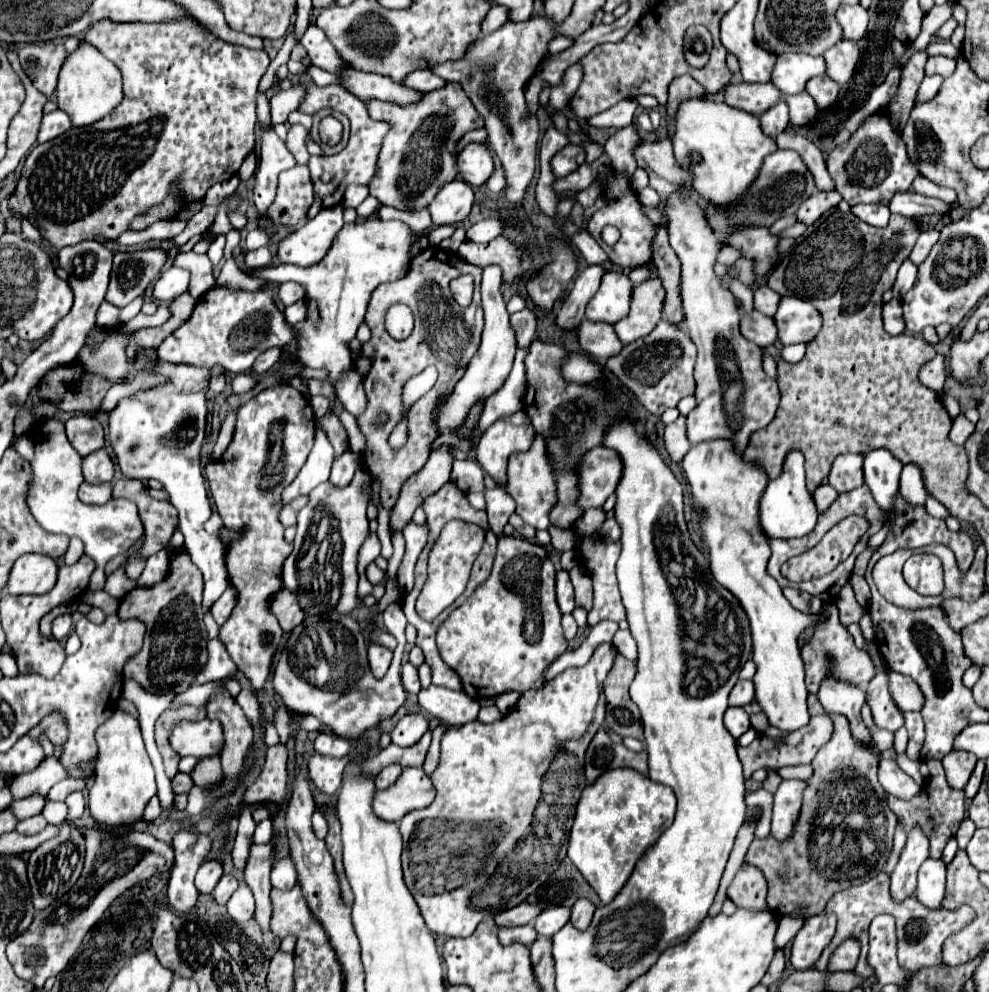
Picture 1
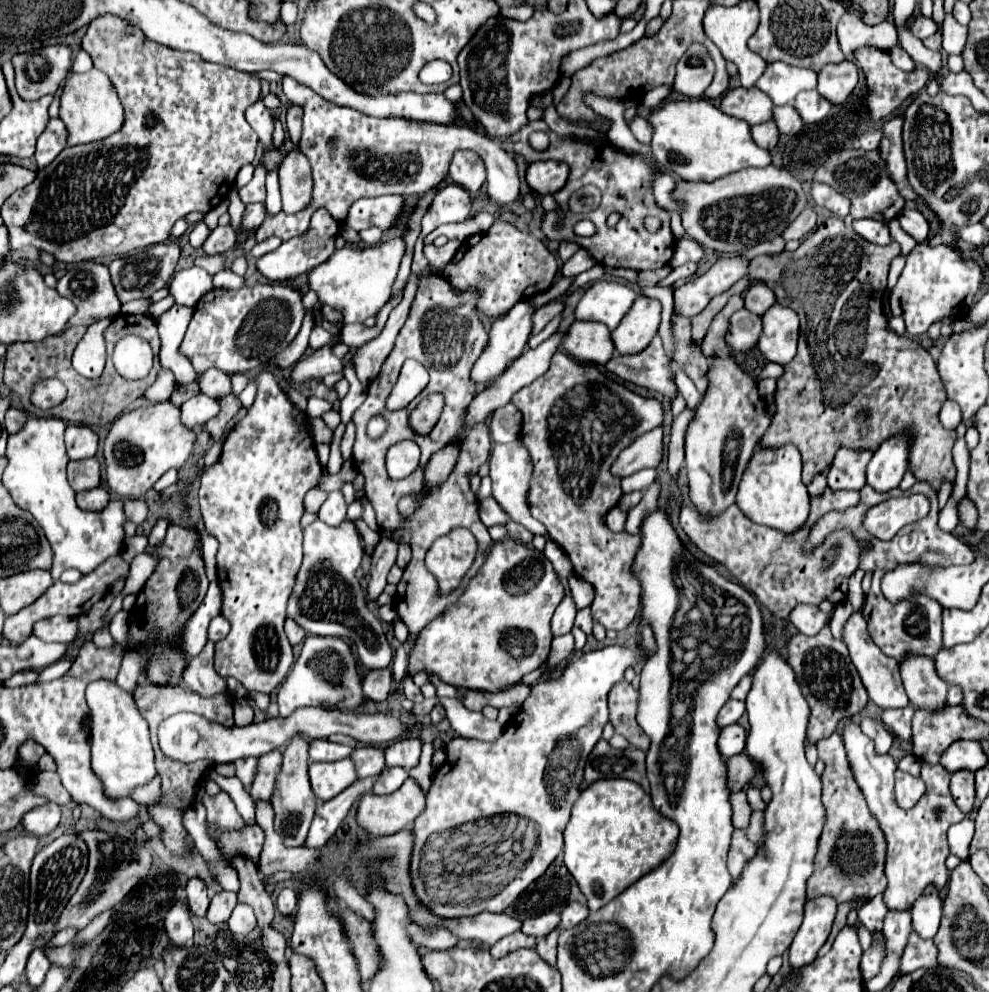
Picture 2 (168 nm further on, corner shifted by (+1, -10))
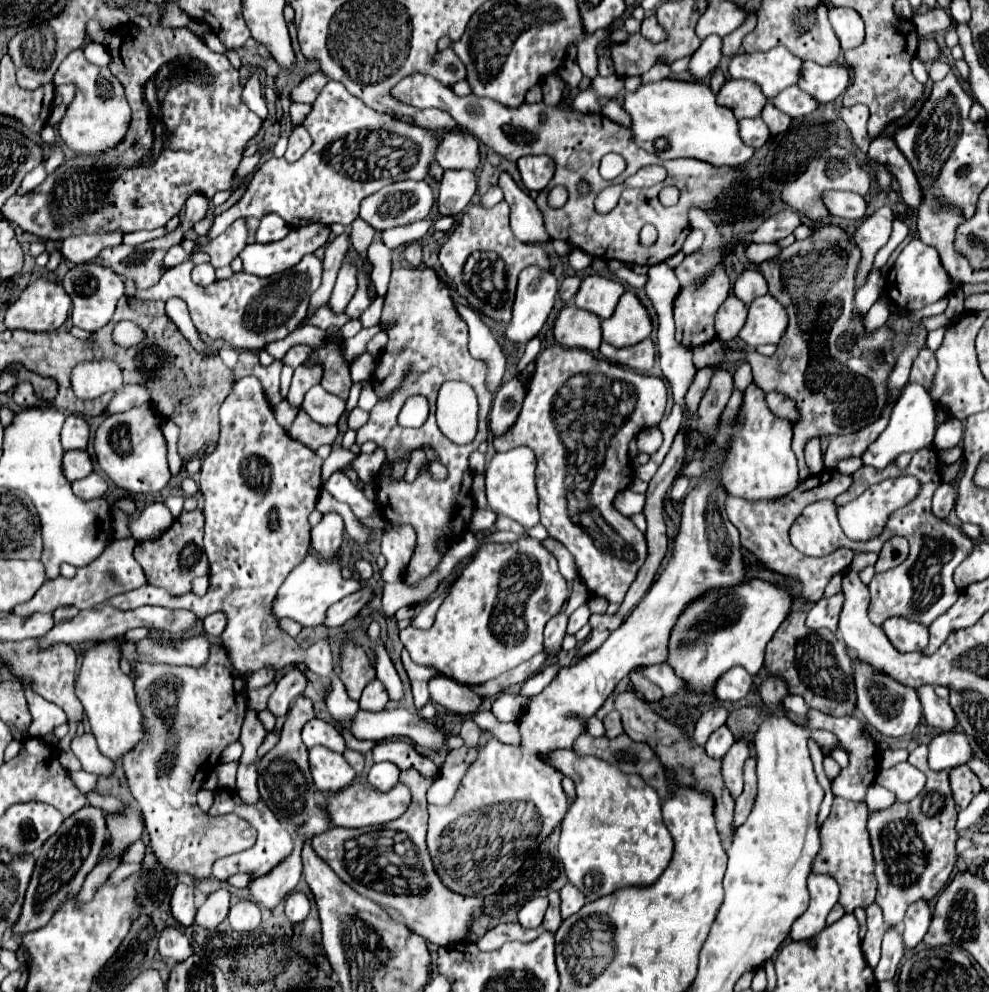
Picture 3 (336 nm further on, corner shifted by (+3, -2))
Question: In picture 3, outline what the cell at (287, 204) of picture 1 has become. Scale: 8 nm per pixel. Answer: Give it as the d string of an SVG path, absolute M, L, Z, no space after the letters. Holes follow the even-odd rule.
M297 126L291 136L289 136L289 146L287 146L287 152L285 152L285 158L289 162L295 162L297 158L301 158L311 146L311 136L309 132L303 128L303 126Z

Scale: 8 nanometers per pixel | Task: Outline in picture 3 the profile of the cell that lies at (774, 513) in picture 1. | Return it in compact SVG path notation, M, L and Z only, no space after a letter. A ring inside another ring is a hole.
M751 382L743 390L743 404L737 412L737 434L725 450L725 460L719 472L713 472L713 478L721 478L721 484L731 496L745 500L773 500L789 494L797 488L797 458L791 450L793 424L787 418L775 416L767 402L765 392Z

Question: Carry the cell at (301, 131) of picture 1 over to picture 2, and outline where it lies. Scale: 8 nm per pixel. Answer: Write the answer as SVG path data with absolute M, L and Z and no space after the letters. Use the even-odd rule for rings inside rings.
M291 106L287 110L287 130L289 130L289 138L293 142L293 148L299 150L299 136L301 136L301 108L299 106Z

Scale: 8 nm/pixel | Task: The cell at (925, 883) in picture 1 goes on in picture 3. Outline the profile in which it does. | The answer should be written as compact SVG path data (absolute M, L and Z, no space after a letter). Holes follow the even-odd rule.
M919 900L919 902L909 906L905 920L903 920L905 948L913 950L915 946L921 944L921 940L929 928L929 922L931 922L931 910L929 910L929 904L925 900Z

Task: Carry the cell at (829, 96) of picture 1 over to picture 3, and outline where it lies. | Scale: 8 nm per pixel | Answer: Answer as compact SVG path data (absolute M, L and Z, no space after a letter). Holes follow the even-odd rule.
M789 86L787 90L783 90L781 94L777 94L775 98L771 98L771 104L777 106L781 112L789 114L791 118L803 118L807 114L811 114L819 104L813 102L813 98L809 94L805 94L799 86Z

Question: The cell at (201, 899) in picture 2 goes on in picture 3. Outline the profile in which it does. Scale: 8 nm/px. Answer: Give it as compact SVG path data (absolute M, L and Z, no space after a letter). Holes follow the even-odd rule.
M177 884L171 896L171 914L181 926L191 926L195 918L195 904L193 904L193 886Z

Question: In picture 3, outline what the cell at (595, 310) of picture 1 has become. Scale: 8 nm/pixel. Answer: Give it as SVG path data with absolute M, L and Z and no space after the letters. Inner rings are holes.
M591 274L581 282L581 288L575 296L575 306L589 310L605 320L615 312L615 306L623 292L625 288L621 282L601 274Z

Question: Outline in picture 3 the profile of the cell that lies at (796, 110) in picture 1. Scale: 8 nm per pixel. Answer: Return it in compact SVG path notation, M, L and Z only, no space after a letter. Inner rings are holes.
M767 102L767 106L763 108L761 118L763 118L763 122L769 126L771 136L783 134L783 132L787 132L789 126L791 126L791 118L789 118L787 114L783 114L781 110L777 110L775 106L771 106L769 102Z

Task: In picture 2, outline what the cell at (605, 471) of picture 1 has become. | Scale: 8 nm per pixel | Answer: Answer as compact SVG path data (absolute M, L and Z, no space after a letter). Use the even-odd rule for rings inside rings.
M653 428L627 446L611 466L611 474L617 478L631 476L643 468L657 468L663 454L663 430Z

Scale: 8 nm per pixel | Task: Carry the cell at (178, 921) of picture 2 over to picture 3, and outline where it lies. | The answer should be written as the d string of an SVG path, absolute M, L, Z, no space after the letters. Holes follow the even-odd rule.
M165 928L159 938L159 954L167 966L175 966L193 954L187 936L179 928Z

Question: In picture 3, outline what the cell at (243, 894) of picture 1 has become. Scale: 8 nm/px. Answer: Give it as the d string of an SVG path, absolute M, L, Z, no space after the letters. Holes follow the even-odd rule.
M241 900L235 906L231 906L229 912L229 922L237 932L245 932L245 930L255 930L261 924L261 910L255 902L249 900Z

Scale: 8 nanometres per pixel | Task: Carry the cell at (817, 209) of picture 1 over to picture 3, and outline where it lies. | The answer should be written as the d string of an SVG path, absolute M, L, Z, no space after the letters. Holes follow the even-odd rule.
M785 208L779 214L765 220L753 234L753 242L779 242L789 236L801 224L799 214Z

